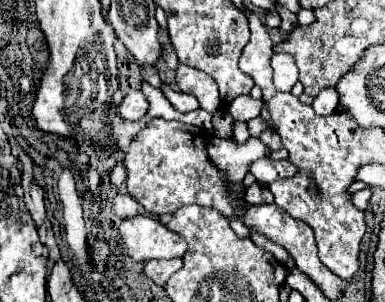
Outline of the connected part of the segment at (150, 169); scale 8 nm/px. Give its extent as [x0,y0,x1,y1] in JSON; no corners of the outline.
[124,118,234,216]

